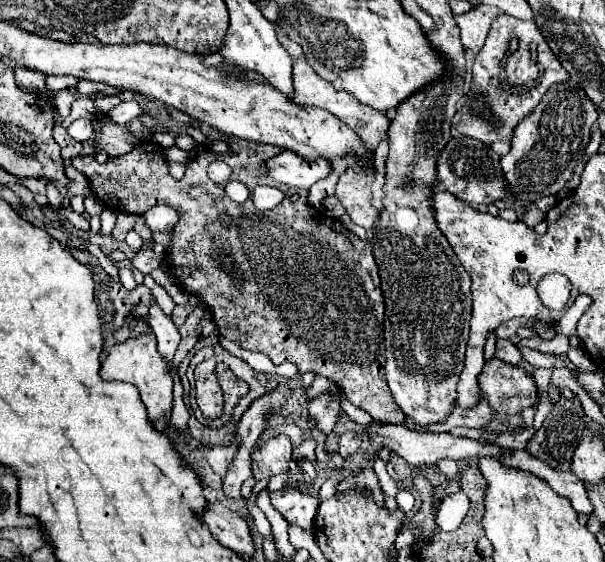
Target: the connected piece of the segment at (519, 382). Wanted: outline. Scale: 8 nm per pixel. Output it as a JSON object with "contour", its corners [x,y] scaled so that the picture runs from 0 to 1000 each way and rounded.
{"contour":[[[813,639],[800,649],[800,657],[790,671],[790,685],[793,685],[800,706],[807,710],[810,724],[830,738],[856,738],[863,728],[883,724],[889,717],[889,689],[886,689],[879,664],[873,664],[866,653],[843,649],[826,639]]]}

